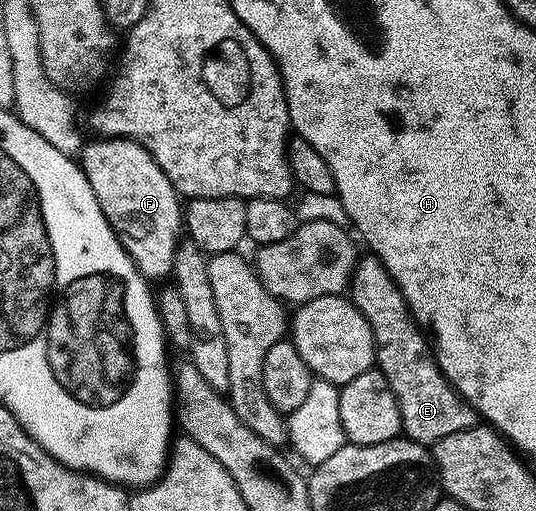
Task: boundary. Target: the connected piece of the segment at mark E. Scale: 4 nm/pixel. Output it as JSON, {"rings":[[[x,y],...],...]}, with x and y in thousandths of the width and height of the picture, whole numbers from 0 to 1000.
{"rings":[[[677,495],[660,519],[649,581],[664,595],[664,603],[672,603],[679,626],[687,626],[694,642],[701,716],[720,738],[739,775],[750,849],[772,865],[782,865],[785,873],[802,877],[812,865],[828,861],[828,853],[843,853],[843,845],[866,845],[888,832],[884,802],[825,734],[825,722],[817,718],[812,687],[797,656],[765,616],[746,564],[698,497]]]}

